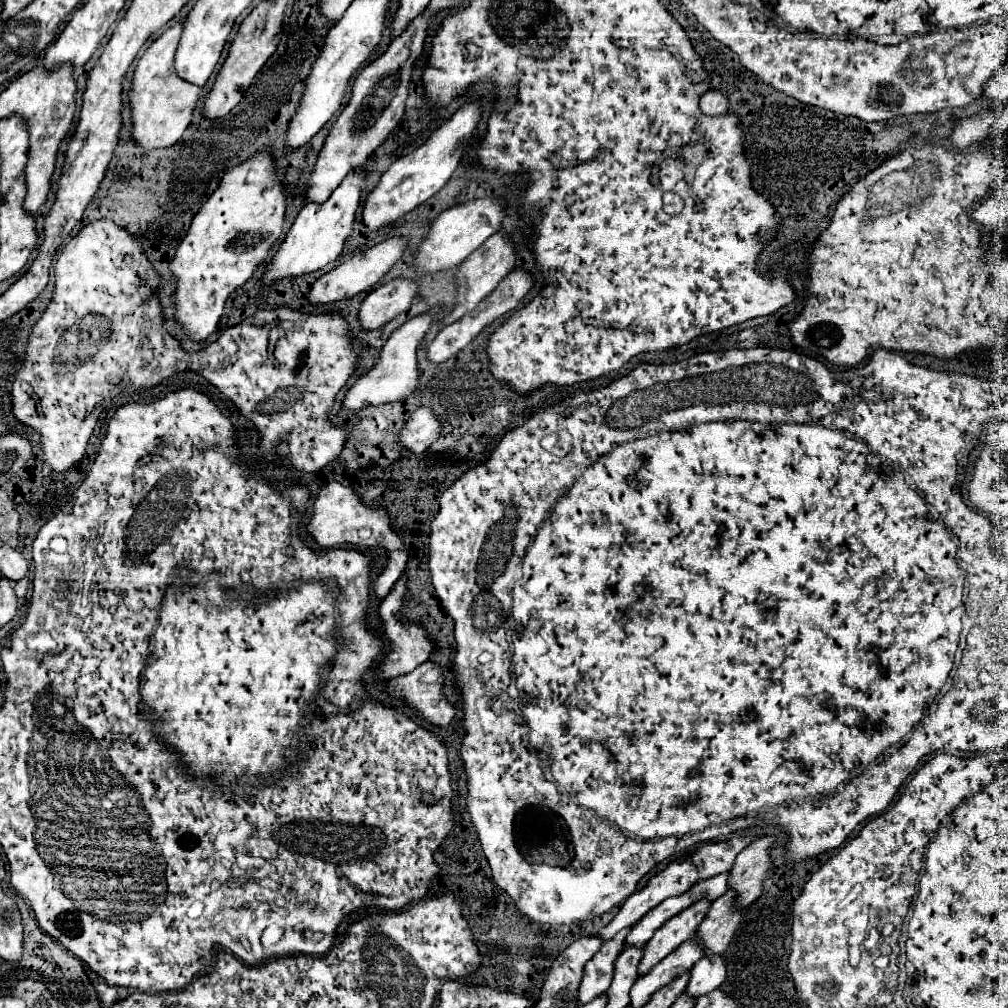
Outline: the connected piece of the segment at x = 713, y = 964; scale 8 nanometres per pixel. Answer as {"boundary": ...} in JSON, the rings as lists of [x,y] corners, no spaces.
{"boundary":[[[709,955],[699,959],[691,969],[691,979],[685,989],[691,997],[705,995],[717,989],[727,979],[727,963],[723,955]]]}

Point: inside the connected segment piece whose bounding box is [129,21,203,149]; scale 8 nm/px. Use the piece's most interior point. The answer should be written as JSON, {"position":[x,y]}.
{"position":[163,103]}

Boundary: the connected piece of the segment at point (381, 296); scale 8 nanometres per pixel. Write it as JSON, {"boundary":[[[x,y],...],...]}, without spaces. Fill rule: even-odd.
{"boundary":[[[399,277],[373,289],[359,309],[359,321],[363,329],[377,329],[407,311],[413,297],[419,293],[417,279]]]}

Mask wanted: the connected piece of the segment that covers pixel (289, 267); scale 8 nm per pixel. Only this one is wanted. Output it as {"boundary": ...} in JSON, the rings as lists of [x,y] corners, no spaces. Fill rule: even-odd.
{"boundary":[[[355,167],[347,173],[343,183],[331,193],[331,197],[327,201],[309,203],[303,207],[303,211],[297,215],[293,227],[289,229],[285,241],[281,243],[279,251],[267,265],[267,273],[263,275],[265,289],[271,281],[317,271],[317,269],[333,263],[343,253],[345,241],[353,233],[353,227],[355,227],[355,213],[359,209],[361,193],[367,183],[367,177],[369,177],[369,173],[363,167]]]}

